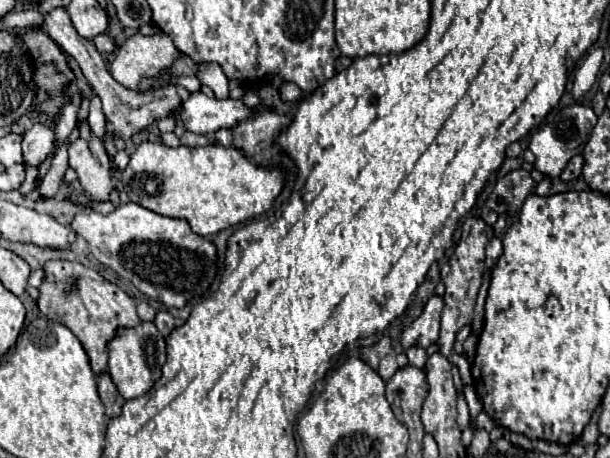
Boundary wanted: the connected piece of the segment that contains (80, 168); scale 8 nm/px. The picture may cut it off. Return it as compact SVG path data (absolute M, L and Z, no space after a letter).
M80 124L80 138L70 146L70 168L78 172L82 188L94 200L108 200L112 192L110 180L110 158L106 154L104 142L98 140L88 124Z

